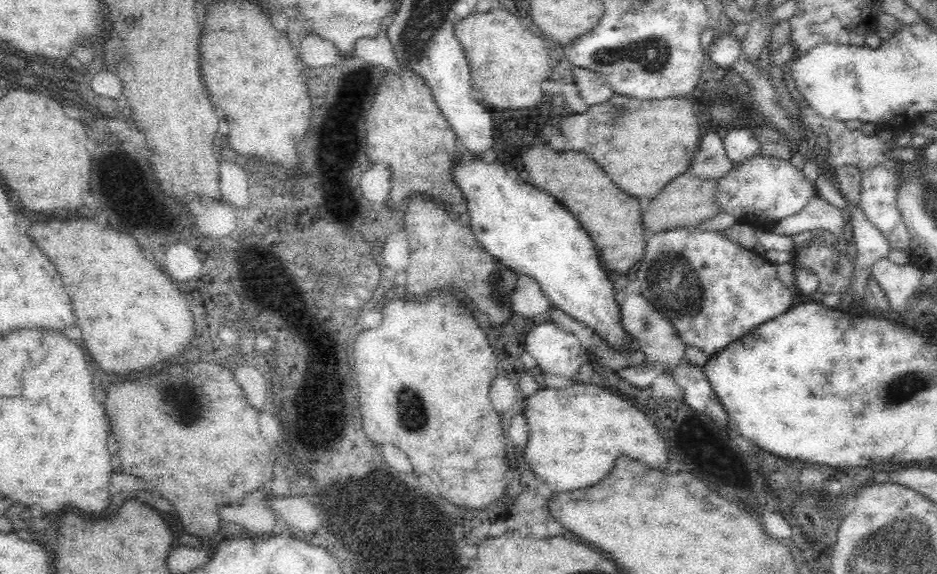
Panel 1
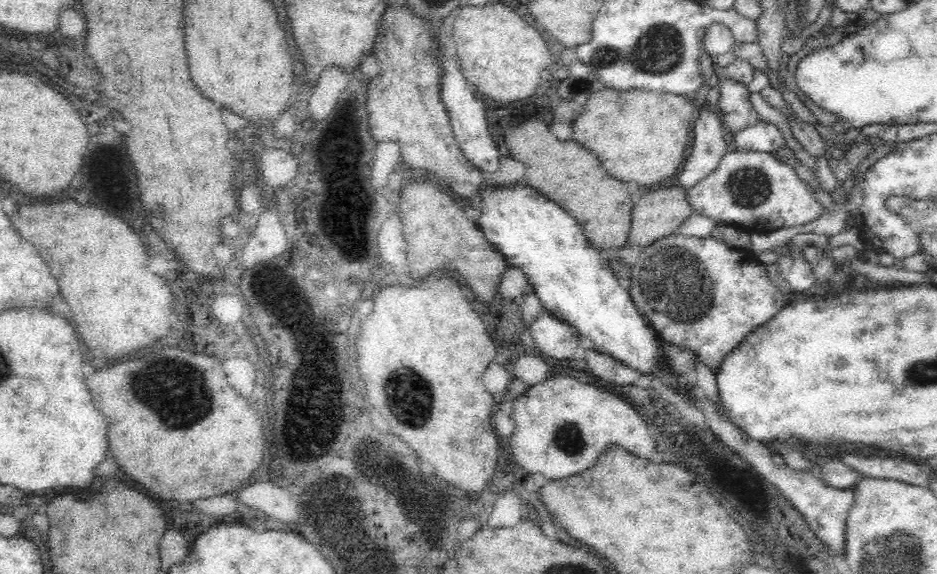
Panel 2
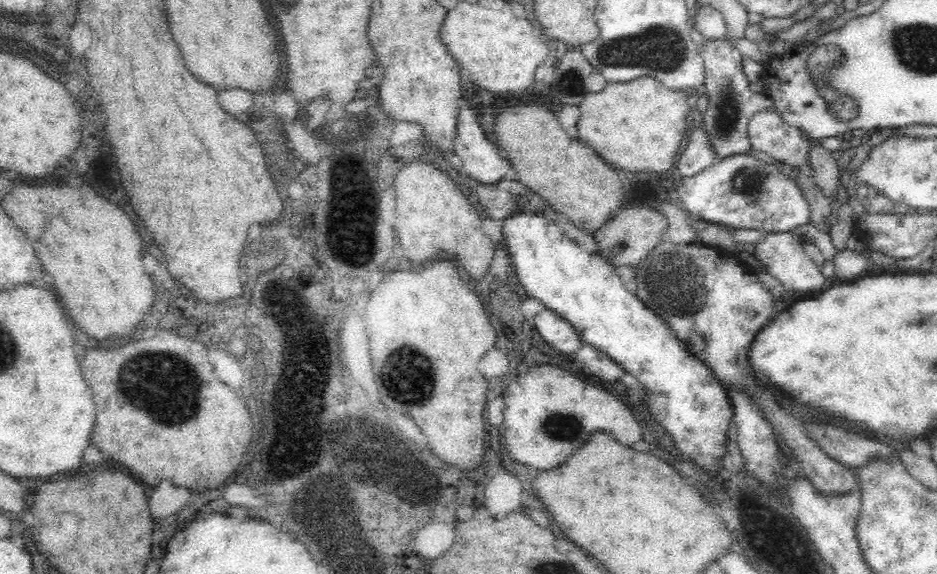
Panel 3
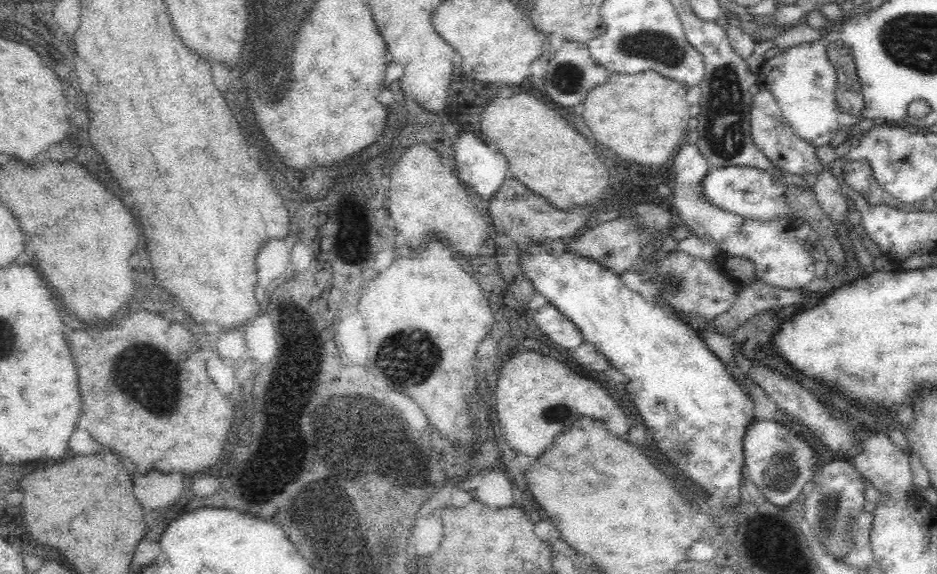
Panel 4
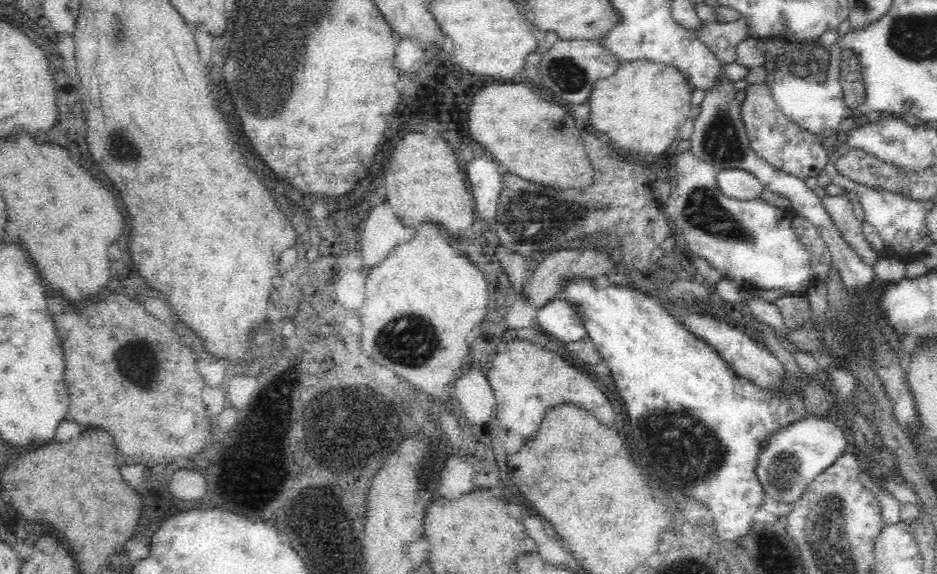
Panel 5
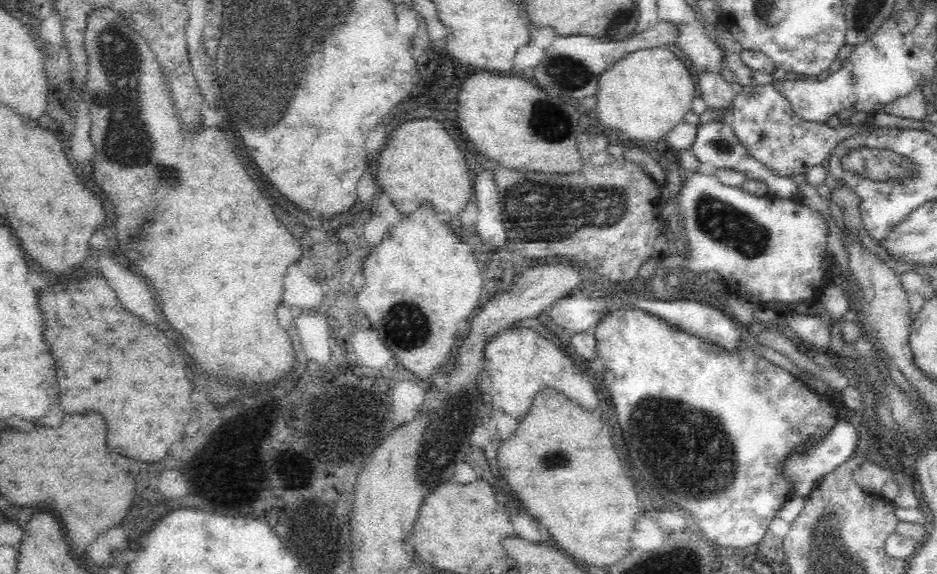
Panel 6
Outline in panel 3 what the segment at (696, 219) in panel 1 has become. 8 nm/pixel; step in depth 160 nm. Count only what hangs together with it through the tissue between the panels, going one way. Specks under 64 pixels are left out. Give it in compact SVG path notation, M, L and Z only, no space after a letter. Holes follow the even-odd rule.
M652 208L618 210L617 215L613 214L610 219L593 232L594 242L596 242L596 248L598 248L596 254L604 262L615 267L634 266L658 244L658 238L666 230L666 226L668 226L668 222L662 218L662 214L658 214Z

